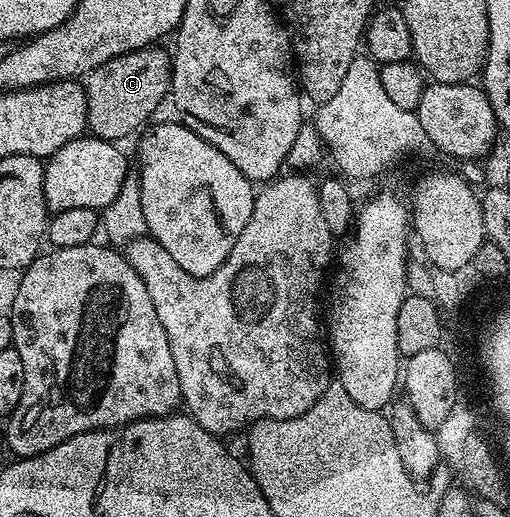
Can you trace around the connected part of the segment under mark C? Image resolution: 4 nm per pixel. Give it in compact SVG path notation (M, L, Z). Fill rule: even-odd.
M156 44L113 56L113 60L105 60L105 64L86 75L87 130L94 137L118 143L119 138L127 138L134 130L142 131L148 125L147 117L162 104L163 98L165 102L171 88L172 55L161 47Z

